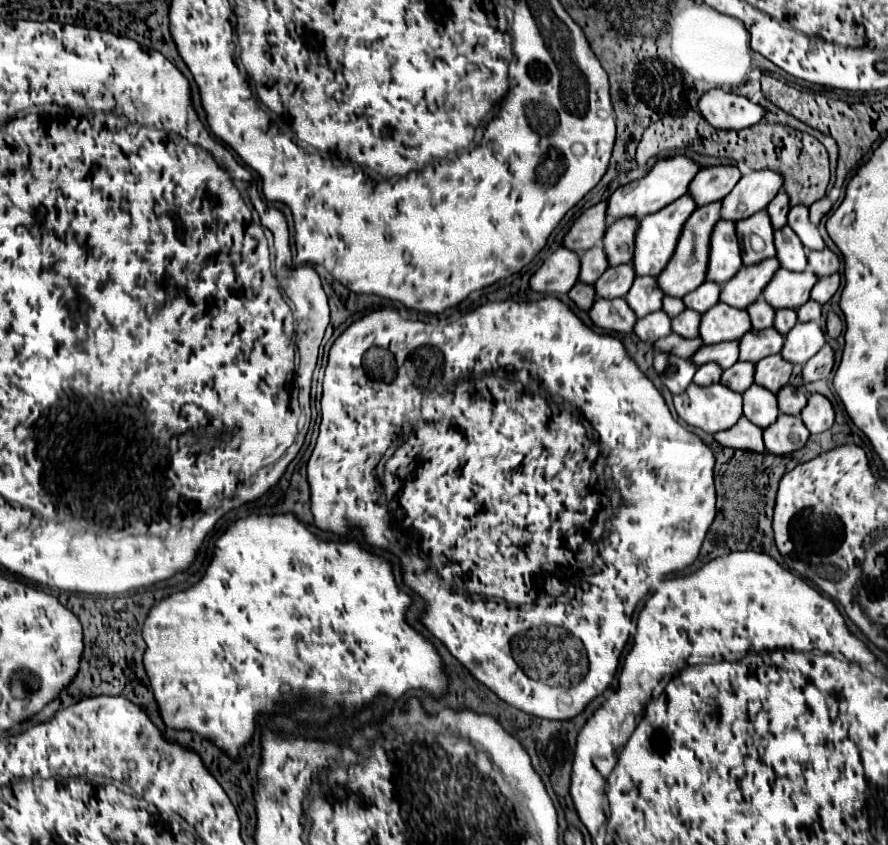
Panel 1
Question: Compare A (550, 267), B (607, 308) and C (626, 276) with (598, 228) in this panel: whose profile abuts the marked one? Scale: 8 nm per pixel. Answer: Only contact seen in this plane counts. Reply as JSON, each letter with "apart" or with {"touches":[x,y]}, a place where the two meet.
{"A":{"touches":[572,250]},"B":"apart","C":"apart"}

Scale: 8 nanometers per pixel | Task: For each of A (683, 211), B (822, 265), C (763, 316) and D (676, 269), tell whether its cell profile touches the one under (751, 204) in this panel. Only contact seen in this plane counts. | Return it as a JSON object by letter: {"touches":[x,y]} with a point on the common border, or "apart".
{"A":"apart","B":"apart","C":"apart","D":{"touches":[721,209]}}

